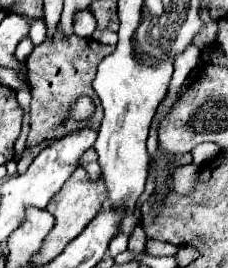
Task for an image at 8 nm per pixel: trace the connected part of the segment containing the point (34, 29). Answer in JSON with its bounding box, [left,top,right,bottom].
[29,20,46,46]

